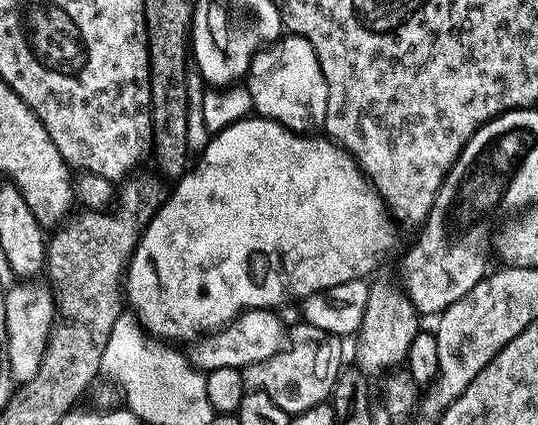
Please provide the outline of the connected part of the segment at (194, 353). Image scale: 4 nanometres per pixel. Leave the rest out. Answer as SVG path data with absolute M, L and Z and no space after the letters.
M247 308L233 321L221 328L199 337L199 342L188 350L188 358L198 370L205 372L216 368L239 368L248 364L256 364L260 360L268 360L284 344L284 326L270 308Z

